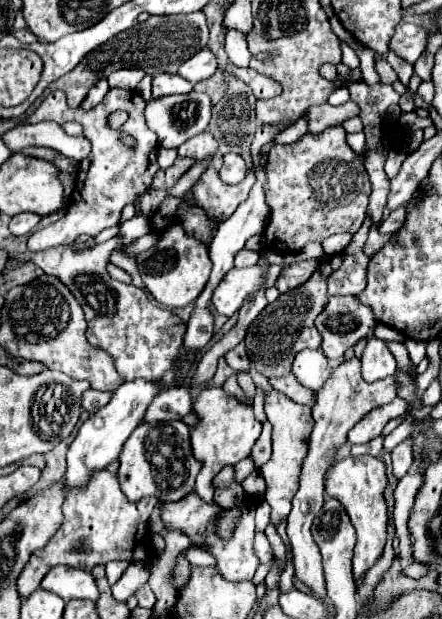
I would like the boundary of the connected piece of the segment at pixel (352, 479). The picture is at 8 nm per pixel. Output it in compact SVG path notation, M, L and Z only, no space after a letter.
M373 456L343 458L327 470L325 492L331 498L337 498L345 506L345 510L357 530L357 546L355 546L355 556L353 556L353 574L355 576L369 570L383 552L385 526L387 526L387 506L385 506L385 498L383 498L385 486L387 486L385 462L381 458L373 458Z

